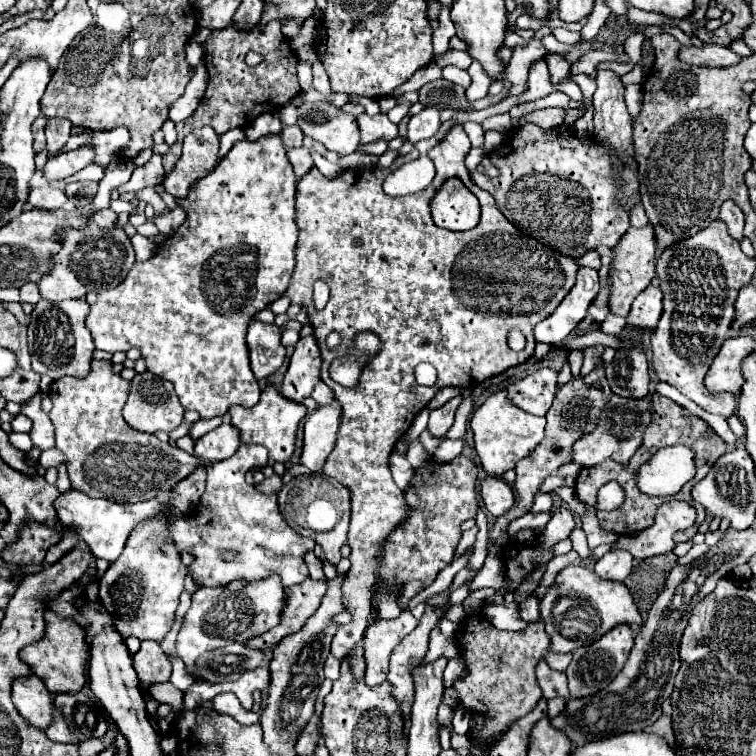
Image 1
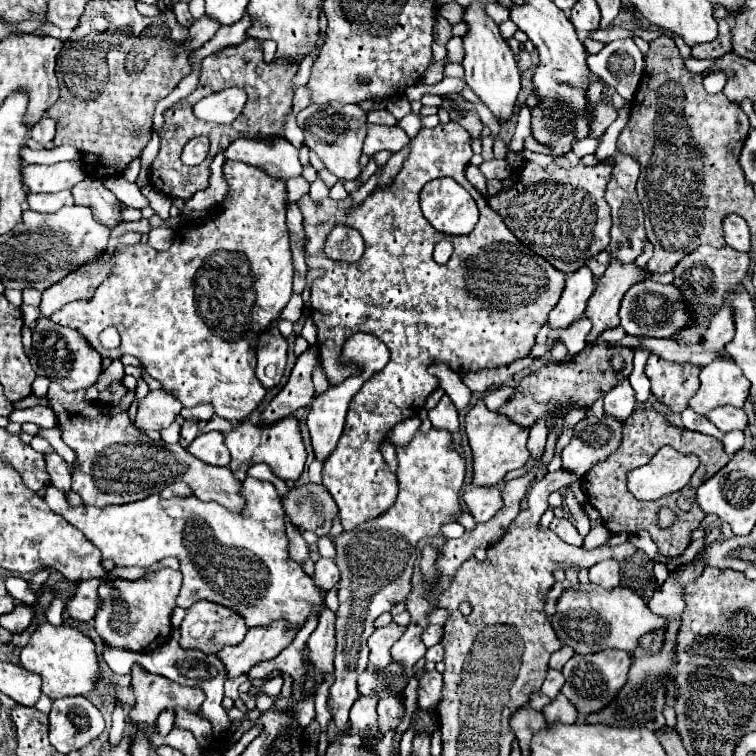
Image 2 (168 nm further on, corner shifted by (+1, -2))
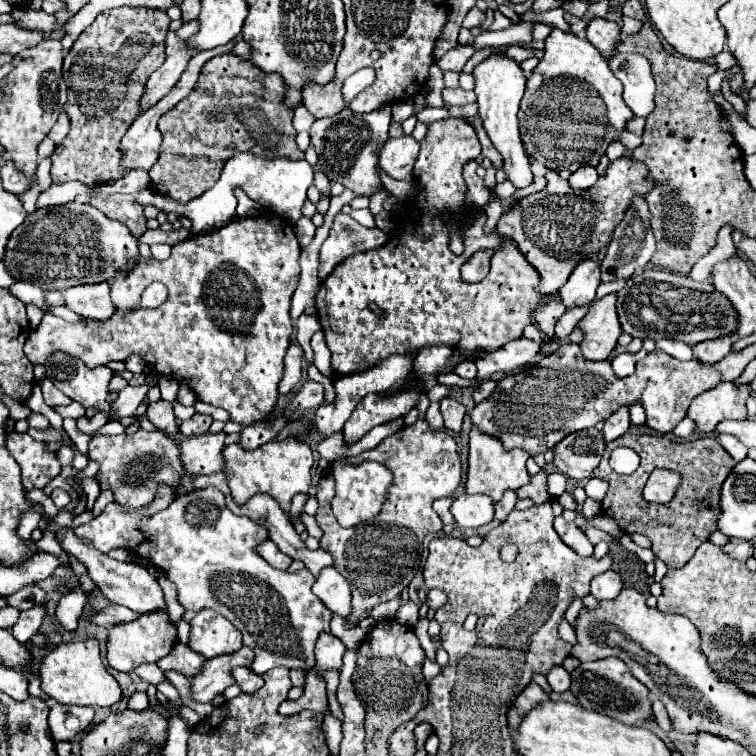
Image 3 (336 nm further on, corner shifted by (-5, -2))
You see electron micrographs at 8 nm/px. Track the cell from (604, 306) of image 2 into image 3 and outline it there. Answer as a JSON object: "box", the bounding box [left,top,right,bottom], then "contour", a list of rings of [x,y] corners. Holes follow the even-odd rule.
{"box":[578,294,622,360],"contour":[[[616,294],[594,300],[590,312],[580,320],[578,328],[584,338],[580,342],[586,360],[606,360],[616,348],[616,340],[622,334],[616,314]]]}

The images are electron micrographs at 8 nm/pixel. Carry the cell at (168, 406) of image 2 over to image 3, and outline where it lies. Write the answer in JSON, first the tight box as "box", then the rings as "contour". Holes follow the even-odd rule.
{"box":[148,400,180,438],"contour":[[[158,400],[158,402],[148,404],[148,418],[156,426],[156,430],[164,432],[166,436],[176,438],[180,434],[178,432],[178,424],[176,424],[176,416],[174,416],[172,402]]]}

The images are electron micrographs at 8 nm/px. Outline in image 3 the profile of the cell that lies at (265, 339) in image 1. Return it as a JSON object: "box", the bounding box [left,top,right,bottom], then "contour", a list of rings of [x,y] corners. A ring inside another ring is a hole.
{"box":[280,344,304,396],"contour":[[[290,344],[286,358],[284,358],[284,378],[280,382],[280,394],[286,396],[286,394],[292,392],[292,388],[302,378],[302,368],[304,368],[302,348],[298,344]]]}

